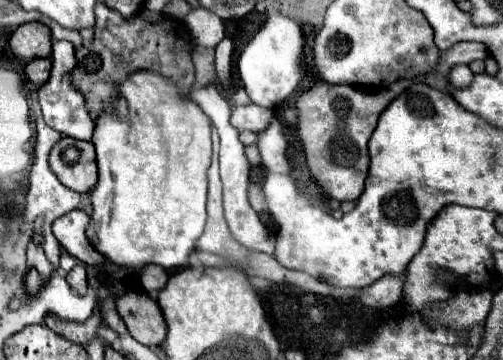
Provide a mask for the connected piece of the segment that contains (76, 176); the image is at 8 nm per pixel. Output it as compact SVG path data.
M61 138L51 150L51 170L75 192L89 192L97 184L95 148L91 142Z

